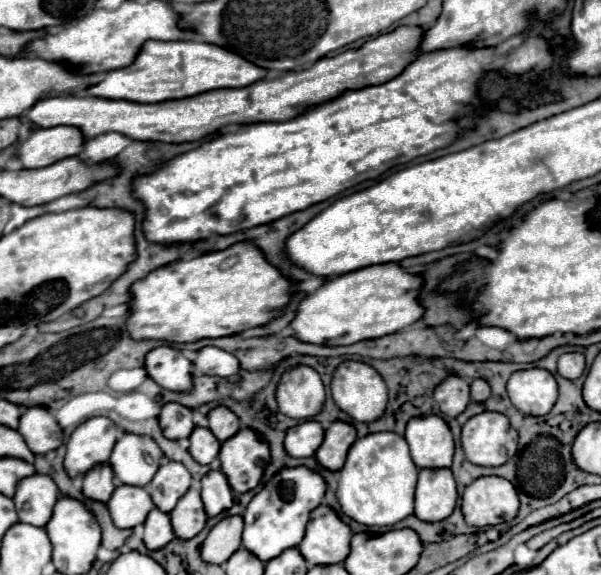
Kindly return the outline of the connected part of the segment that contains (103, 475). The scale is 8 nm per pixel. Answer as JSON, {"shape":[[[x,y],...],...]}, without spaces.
{"shape":[[[98,464],[92,470],[88,470],[84,474],[82,492],[86,494],[86,498],[92,498],[92,500],[106,504],[114,492],[114,472],[110,470],[110,466]]]}

